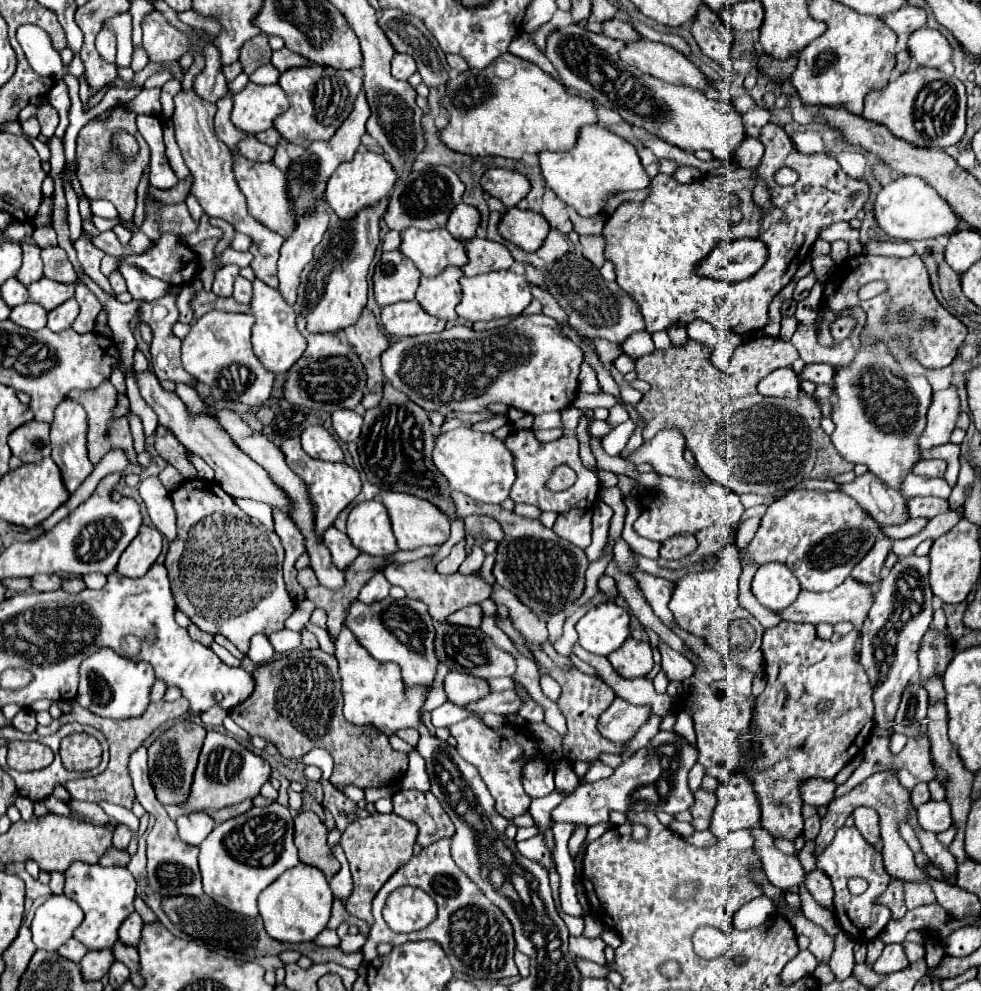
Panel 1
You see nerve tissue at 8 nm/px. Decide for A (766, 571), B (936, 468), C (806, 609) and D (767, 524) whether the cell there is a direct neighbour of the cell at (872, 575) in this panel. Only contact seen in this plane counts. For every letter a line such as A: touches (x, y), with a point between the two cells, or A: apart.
A: apart
B: apart
C: touches (862, 581)
D: touches (866, 553)

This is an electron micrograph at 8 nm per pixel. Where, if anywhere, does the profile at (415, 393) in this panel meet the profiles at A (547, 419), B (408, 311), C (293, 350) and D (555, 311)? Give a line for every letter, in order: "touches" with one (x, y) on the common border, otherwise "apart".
A: touches (547, 412)
B: touches (420, 334)
C: apart
D: touches (551, 317)

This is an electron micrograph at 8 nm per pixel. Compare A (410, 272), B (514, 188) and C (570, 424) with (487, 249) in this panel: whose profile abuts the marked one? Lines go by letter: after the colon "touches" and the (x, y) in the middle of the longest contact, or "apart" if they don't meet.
A: apart
B: apart
C: apart

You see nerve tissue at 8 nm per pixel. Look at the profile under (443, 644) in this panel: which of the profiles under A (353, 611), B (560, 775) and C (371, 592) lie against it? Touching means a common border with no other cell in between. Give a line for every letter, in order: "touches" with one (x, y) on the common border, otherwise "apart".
A: touches (433, 643)
B: apart
C: apart

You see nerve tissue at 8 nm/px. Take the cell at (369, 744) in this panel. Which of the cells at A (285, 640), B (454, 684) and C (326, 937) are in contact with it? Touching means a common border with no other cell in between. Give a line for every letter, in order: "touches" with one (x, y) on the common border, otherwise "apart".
A: touches (292, 649)
B: apart
C: apart

